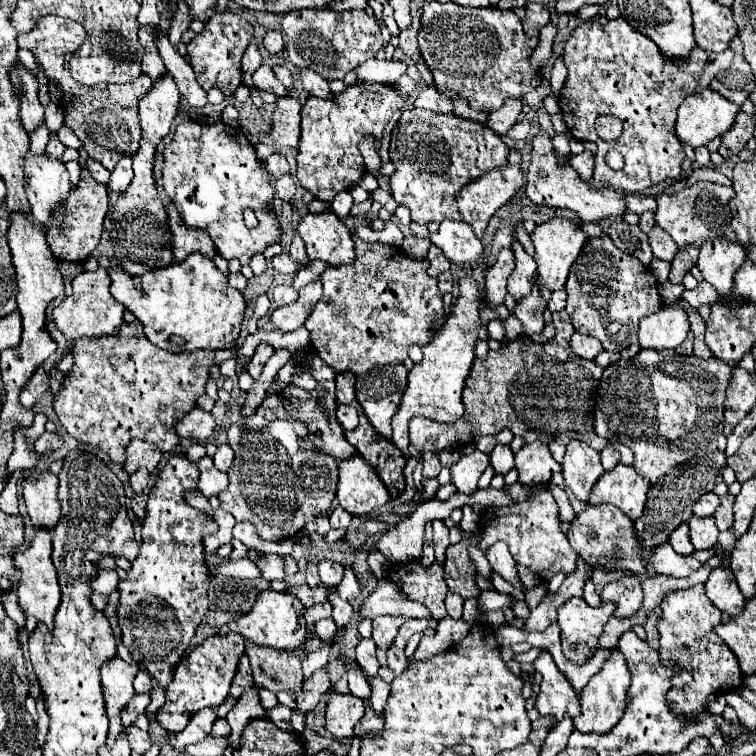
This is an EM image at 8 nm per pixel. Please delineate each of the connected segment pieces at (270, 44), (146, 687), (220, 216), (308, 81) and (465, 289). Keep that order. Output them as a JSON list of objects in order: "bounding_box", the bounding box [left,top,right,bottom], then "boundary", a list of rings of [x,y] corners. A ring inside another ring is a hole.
[{"bounding_box":[263,29,283,55],"boundary":[[[277,29],[267,31],[265,37],[263,37],[263,47],[269,53],[273,53],[273,55],[279,53],[279,51],[283,51],[283,35],[281,35],[281,31],[277,31]]]},{"bounding_box":[135,671,153,693],"boundary":[[[139,671],[135,677],[135,691],[137,693],[151,693],[153,685],[151,685],[151,677],[147,677],[145,671]]]},{"bounding_box":[163,121,281,265],"boundary":[[[183,121],[175,129],[173,141],[165,147],[163,187],[179,209],[179,215],[189,227],[205,229],[215,243],[217,253],[223,259],[239,259],[247,265],[255,253],[263,253],[269,245],[281,239],[281,227],[273,211],[273,187],[269,183],[267,169],[259,167],[259,159],[251,141],[239,127],[225,123],[199,125],[195,121]],[[251,209],[259,225],[247,229],[243,223],[243,211]]]},{"bounding_box":[301,69,335,99],"boundary":[[[303,69],[301,71],[301,83],[303,83],[303,89],[307,89],[311,95],[315,97],[321,97],[321,99],[335,99],[335,95],[331,93],[329,89],[329,83],[327,79],[323,79],[321,75],[317,73],[311,73],[309,69]]]},{"bounding_box":[391,275,489,457],"boundary":[[[467,275],[467,277],[459,279],[459,297],[457,297],[457,305],[453,307],[451,317],[439,329],[439,333],[431,339],[431,343],[427,343],[423,347],[423,359],[419,363],[415,363],[413,369],[409,371],[407,391],[403,393],[397,413],[393,415],[393,437],[391,437],[391,441],[401,449],[401,453],[405,457],[409,457],[407,425],[409,425],[411,417],[423,415],[421,417],[438,423],[451,424],[463,415],[461,391],[463,391],[465,379],[471,373],[471,365],[475,359],[475,343],[489,339],[487,323],[481,319],[483,305],[485,305],[483,291],[479,291],[475,277]]]}]

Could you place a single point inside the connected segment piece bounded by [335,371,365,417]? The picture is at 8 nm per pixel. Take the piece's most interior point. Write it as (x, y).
(345, 381)

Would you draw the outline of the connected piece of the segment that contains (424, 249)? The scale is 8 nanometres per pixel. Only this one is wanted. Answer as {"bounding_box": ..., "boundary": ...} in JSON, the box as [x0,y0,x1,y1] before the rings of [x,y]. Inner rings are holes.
{"bounding_box":[401,235,431,259],"boundary":[[[407,235],[403,239],[401,251],[403,251],[403,255],[407,255],[411,259],[425,259],[427,253],[429,253],[429,247],[431,247],[431,241],[429,239],[421,239],[421,237],[415,237],[415,235]]]}

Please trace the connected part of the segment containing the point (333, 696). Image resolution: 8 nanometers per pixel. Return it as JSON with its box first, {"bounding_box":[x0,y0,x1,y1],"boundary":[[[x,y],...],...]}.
{"bounding_box":[325,693,365,739],"boundary":[[[329,693],[327,709],[325,709],[325,727],[335,739],[351,739],[353,727],[365,713],[365,705],[361,699],[351,693]]]}

